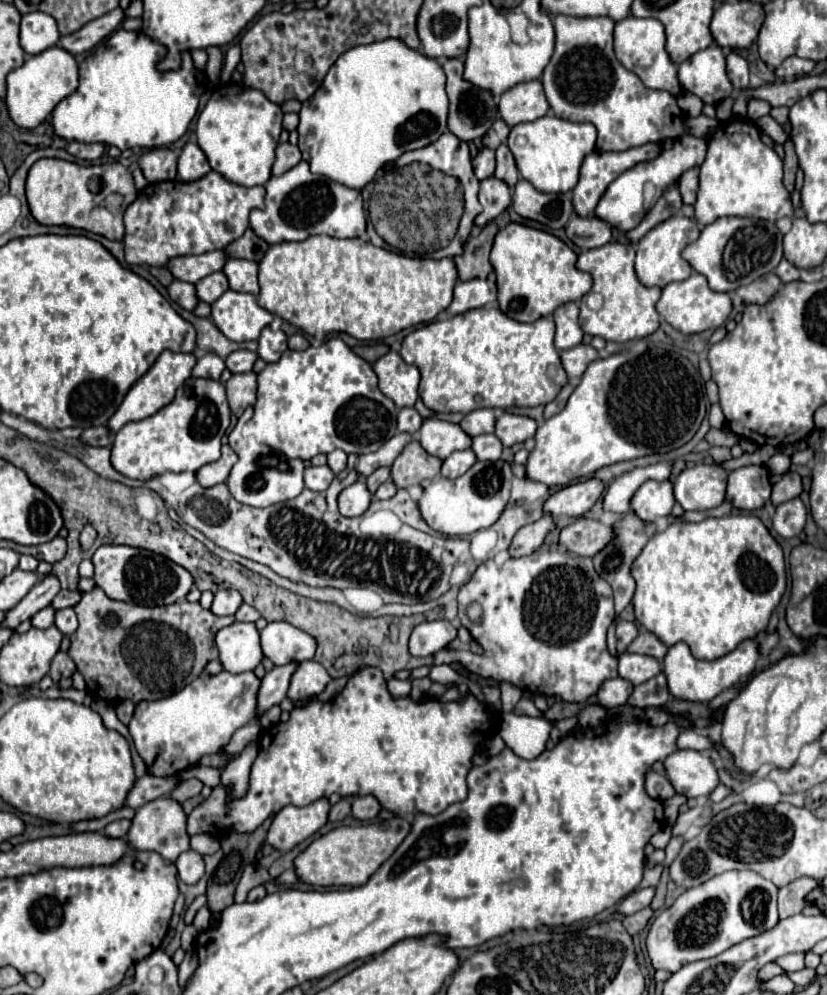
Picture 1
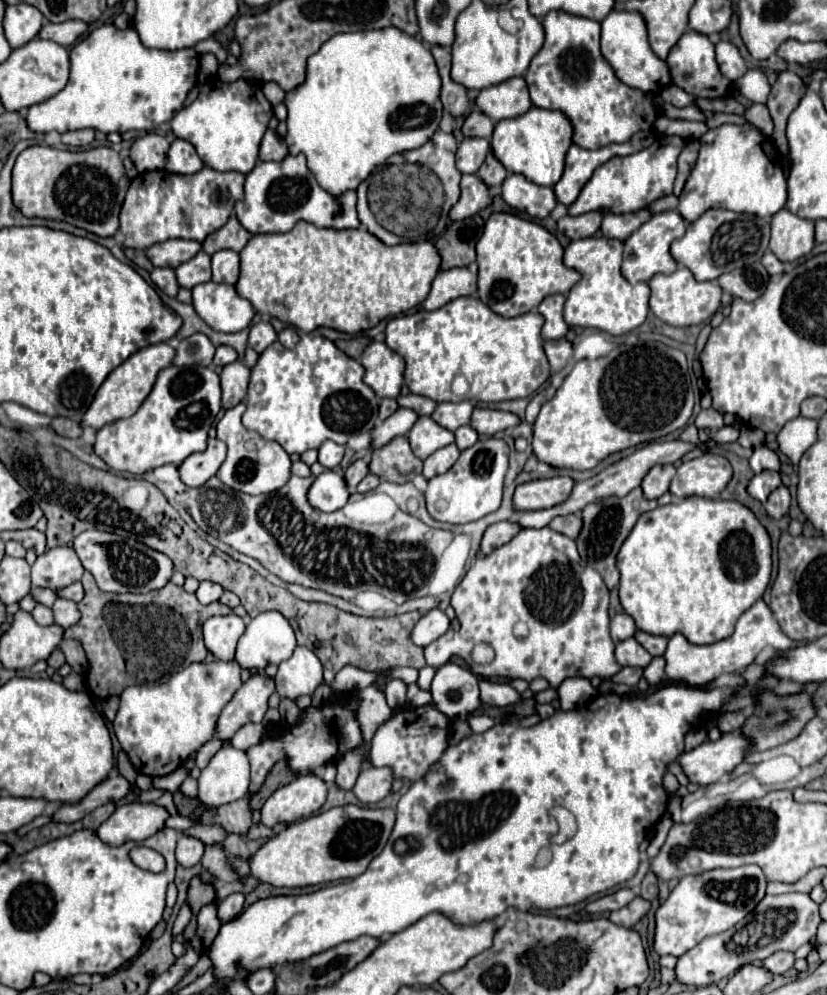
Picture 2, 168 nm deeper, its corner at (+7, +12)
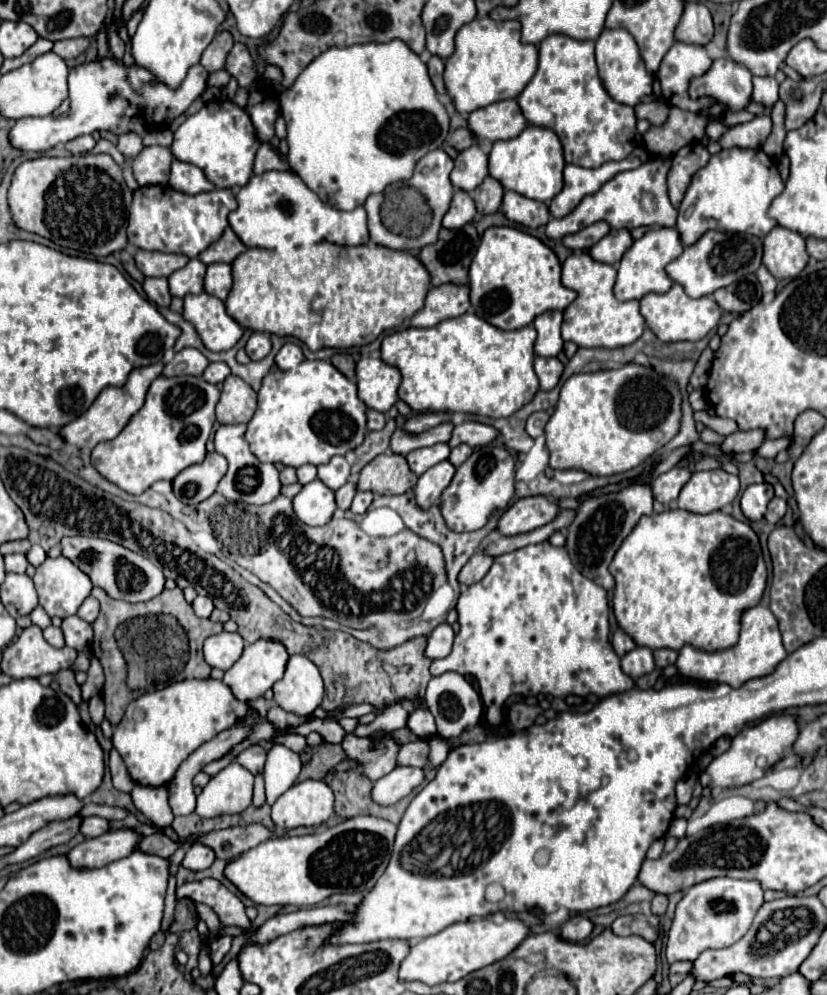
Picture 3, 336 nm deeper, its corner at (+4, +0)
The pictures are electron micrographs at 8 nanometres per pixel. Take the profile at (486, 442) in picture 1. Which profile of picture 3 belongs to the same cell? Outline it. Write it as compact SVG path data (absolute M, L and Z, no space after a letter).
M459 445L459 447L455 447L455 449L451 449L451 455L449 455L449 461L455 465L455 467L459 467L459 465L463 465L465 461L467 461L467 457L471 455L471 447L467 447L467 445Z

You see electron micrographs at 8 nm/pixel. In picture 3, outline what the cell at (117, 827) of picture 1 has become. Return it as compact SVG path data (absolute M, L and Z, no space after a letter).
M85 817L81 821L81 827L79 831L85 835L85 837L99 837L103 835L105 831L109 831L109 823L101 817Z

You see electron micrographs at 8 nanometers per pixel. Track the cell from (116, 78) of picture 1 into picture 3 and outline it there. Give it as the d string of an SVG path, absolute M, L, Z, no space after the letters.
M103 59L93 63L83 63L69 71L69 97L47 117L23 117L9 129L9 143L23 153L43 153L57 143L67 143L79 135L95 131L113 133L143 133L151 127L167 127L175 117L185 113L185 109L205 91L207 69L195 65L189 69L185 81L179 89L169 89L161 83L153 83L153 75L141 67L125 69L117 59Z

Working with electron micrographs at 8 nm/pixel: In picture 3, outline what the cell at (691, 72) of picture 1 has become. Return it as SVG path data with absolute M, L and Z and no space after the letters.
M675 43L661 61L657 71L657 79L661 83L663 97L669 105L685 109L685 111L701 111L711 103L711 99L691 99L687 89L693 77L701 77L707 67L711 67L711 57L707 55L705 47L701 45L687 45Z

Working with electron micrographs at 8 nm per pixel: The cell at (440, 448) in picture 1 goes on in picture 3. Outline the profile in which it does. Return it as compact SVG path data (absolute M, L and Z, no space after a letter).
M437 443L437 445L433 445L433 447L415 449L415 451L411 451L405 459L407 459L411 471L413 471L415 475L421 475L421 473L425 473L429 467L445 461L445 459L449 457L449 451L451 451L451 449L447 447L447 443Z

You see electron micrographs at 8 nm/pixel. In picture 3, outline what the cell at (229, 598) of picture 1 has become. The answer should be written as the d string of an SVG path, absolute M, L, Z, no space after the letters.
M197 595L195 601L193 601L193 611L195 611L197 617L209 617L211 611L213 611L213 603L211 603L211 599Z

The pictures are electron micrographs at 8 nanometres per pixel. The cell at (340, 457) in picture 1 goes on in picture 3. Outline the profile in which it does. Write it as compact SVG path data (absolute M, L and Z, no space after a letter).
M333 457L329 463L319 465L317 467L317 477L333 491L337 491L339 487L343 487L349 479L349 463L345 457Z

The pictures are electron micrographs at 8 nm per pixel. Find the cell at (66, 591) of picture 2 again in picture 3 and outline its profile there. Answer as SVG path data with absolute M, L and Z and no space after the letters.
M89 597L83 605L81 605L81 609L79 609L79 617L83 619L83 621L87 621L87 623L93 623L95 619L97 619L97 615L99 615L99 611L101 611L101 607L99 607L99 601L95 599L95 597Z

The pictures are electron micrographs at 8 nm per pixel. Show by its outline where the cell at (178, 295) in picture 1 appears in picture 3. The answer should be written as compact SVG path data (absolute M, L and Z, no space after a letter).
M147 277L143 281L143 291L149 297L149 301L153 301L159 307L167 307L171 303L171 293L167 287L167 279L165 277Z

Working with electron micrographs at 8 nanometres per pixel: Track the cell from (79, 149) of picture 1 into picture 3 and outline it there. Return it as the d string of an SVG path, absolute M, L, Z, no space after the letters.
M81 135L81 137L75 137L75 139L67 141L65 147L73 155L83 155L83 153L87 153L87 151L91 151L95 147L95 139L93 139L93 135Z

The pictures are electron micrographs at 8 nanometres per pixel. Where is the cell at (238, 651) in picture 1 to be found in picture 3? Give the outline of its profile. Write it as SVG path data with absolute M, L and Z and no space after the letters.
M221 631L217 635L211 635L203 645L205 661L211 667L217 667L223 671L231 669L233 663L241 657L241 653L243 653L243 639L239 633Z

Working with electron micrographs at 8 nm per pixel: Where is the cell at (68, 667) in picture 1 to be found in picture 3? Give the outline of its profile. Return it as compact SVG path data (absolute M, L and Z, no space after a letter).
M67 669L67 671L59 671L59 673L55 675L55 679L59 681L61 691L63 691L65 695L69 695L77 705L83 703L83 699L81 699L81 687L75 683L75 675L73 675L71 669Z

